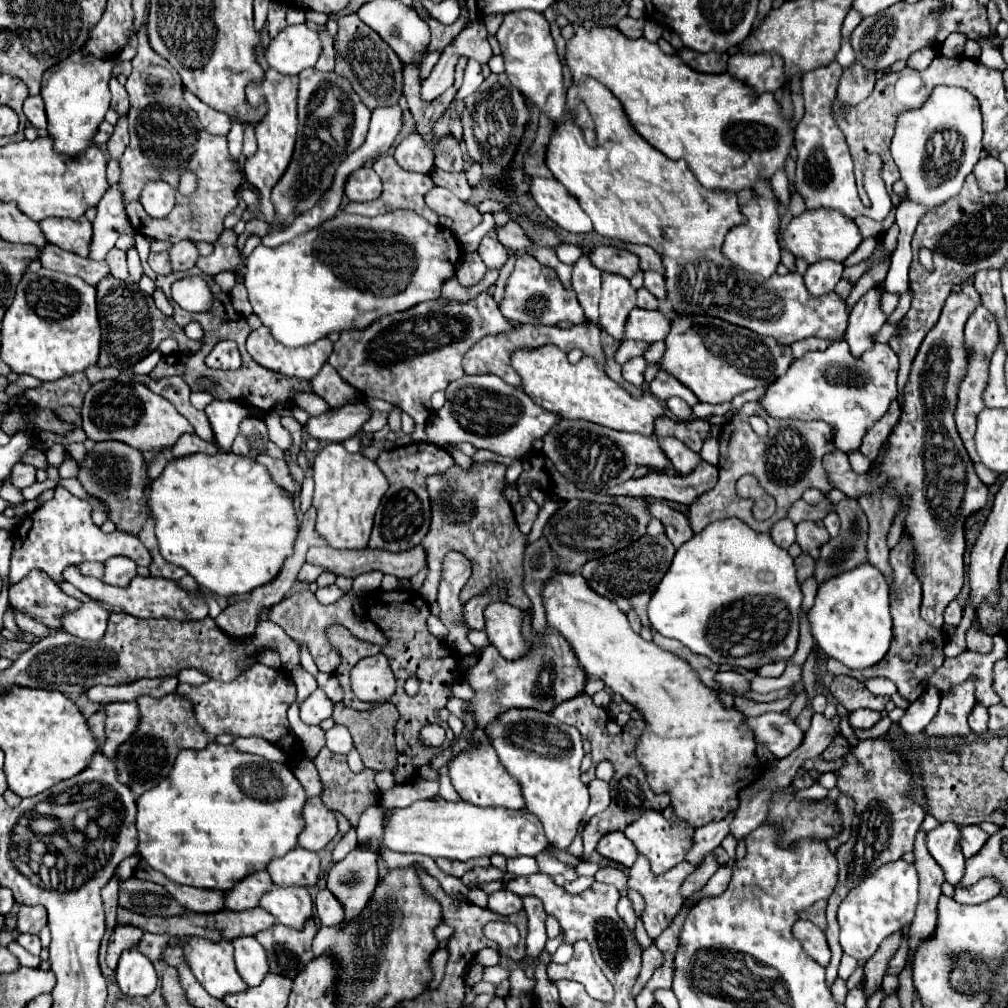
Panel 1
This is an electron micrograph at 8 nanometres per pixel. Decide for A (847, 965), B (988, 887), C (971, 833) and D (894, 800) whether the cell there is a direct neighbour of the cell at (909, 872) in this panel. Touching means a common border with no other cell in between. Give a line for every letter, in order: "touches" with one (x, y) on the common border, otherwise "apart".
A: touches (851, 957)
B: apart
C: apart
D: touches (847, 894)

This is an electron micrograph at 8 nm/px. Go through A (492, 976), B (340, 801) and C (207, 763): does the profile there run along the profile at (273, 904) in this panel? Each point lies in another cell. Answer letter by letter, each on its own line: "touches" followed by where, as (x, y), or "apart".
A: apart
B: apart
C: apart

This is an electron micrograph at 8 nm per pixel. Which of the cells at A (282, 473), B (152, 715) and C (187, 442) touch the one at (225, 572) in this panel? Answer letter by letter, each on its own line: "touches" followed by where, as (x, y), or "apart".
A: touches (269, 473)
B: apart
C: touches (195, 453)

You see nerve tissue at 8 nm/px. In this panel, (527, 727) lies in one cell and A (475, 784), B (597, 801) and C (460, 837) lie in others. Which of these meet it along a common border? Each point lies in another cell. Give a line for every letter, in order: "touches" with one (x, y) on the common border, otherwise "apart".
A: touches (508, 771)
B: touches (587, 806)
C: touches (541, 823)

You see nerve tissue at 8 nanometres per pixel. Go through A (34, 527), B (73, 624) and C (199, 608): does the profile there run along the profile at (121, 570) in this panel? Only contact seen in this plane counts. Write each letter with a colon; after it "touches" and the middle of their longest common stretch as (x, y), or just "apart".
A: touches (122, 555)
B: apart
C: touches (116, 585)

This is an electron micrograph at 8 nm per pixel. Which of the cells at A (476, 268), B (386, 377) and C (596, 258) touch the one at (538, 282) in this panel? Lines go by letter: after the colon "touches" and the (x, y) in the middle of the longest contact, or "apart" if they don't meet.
A: apart
B: touches (503, 315)
C: apart

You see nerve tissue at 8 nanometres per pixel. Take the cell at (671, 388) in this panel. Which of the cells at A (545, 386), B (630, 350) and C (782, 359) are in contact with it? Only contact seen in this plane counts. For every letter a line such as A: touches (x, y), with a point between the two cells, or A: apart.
A: touches (655, 396)
B: apart
C: touches (680, 382)

